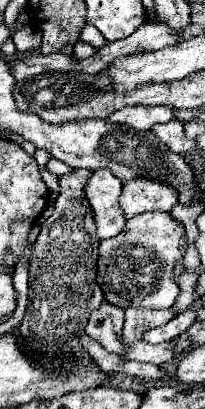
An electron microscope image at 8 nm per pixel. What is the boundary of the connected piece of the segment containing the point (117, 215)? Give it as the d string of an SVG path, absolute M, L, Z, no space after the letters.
M99 169L87 181L85 195L93 209L97 237L109 239L121 233L121 229L125 227L125 217L119 207L121 181L109 169Z

